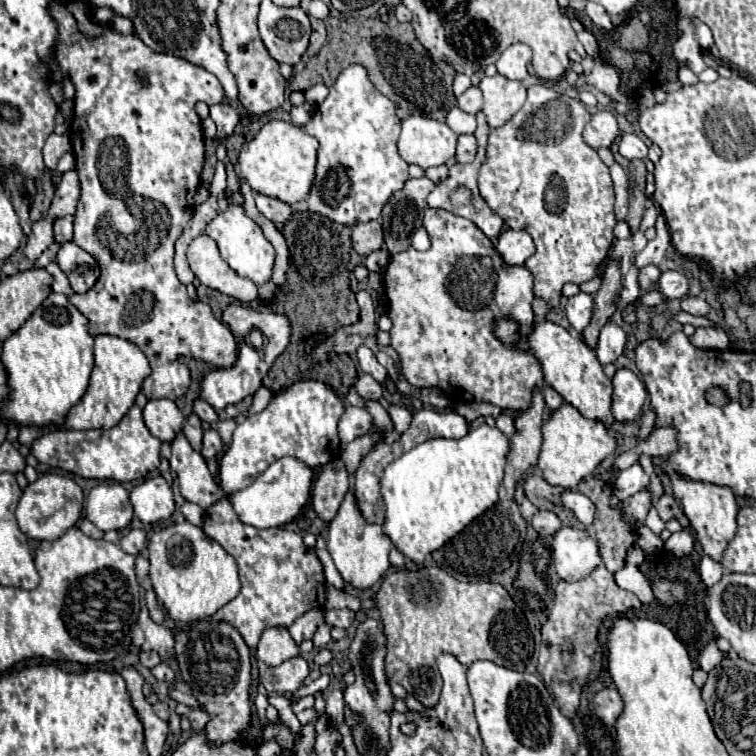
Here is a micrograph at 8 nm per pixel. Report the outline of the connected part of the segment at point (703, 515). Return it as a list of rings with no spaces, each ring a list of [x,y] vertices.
[[[670,474],[674,496],[680,500],[684,514],[688,516],[692,528],[696,530],[698,542],[702,544],[702,550],[706,556],[710,556],[716,562],[722,562],[722,554],[730,540],[736,536],[736,514],[738,504],[730,488],[706,484],[706,482],[690,482],[686,478],[678,478],[678,474]]]

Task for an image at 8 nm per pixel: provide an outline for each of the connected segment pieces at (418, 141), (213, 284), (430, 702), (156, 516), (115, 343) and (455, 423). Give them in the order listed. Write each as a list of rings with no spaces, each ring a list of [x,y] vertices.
[[[418,114],[402,122],[398,152],[408,164],[416,164],[420,168],[440,166],[454,156],[456,140],[458,134],[444,122]]]
[[[202,234],[194,238],[188,246],[188,262],[196,278],[214,290],[220,290],[222,294],[228,294],[242,302],[252,302],[258,298],[258,288],[252,280],[238,276],[226,260],[220,256],[218,244]]]
[[[420,566],[416,570],[400,570],[388,574],[372,600],[380,610],[380,618],[386,626],[388,636],[386,676],[388,680],[402,684],[406,692],[422,702],[426,708],[434,708],[438,704],[442,678],[438,676],[438,666],[434,662],[442,652],[456,652],[456,658],[464,666],[470,666],[476,660],[490,660],[498,666],[518,672],[524,672],[530,656],[534,654],[534,640],[528,630],[526,616],[500,584],[472,584],[463,574],[449,572],[439,566]]]
[[[154,474],[138,484],[130,492],[130,502],[134,506],[134,516],[138,516],[144,524],[164,522],[176,508],[172,488],[160,474]]]
[[[96,336],[94,338],[94,370],[90,374],[90,384],[86,388],[86,394],[80,398],[76,406],[70,408],[62,424],[46,424],[46,426],[26,426],[20,428],[20,444],[32,446],[34,440],[42,438],[54,428],[74,428],[74,430],[90,430],[90,428],[112,428],[116,426],[122,416],[128,412],[128,408],[134,404],[136,394],[142,388],[144,378],[150,374],[148,358],[134,346],[132,342],[118,338],[118,336]]]
[[[420,410],[414,414],[406,436],[414,436],[414,446],[430,438],[462,438],[468,432],[466,420],[456,412]]]

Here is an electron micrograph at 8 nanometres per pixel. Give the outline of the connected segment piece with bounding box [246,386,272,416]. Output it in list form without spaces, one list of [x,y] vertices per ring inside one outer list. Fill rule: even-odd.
[[[262,386],[256,394],[254,394],[254,404],[252,404],[252,408],[246,412],[246,416],[252,416],[252,414],[258,414],[258,412],[262,412],[266,406],[268,406],[268,402],[272,400],[272,394]]]

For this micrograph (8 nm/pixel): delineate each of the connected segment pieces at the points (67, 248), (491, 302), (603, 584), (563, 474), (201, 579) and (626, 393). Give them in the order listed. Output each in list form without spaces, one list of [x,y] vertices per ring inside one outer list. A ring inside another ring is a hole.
[[[66,242],[60,246],[58,254],[56,254],[56,262],[62,268],[62,272],[66,274],[70,288],[74,292],[86,292],[90,290],[90,286],[94,286],[94,282],[98,280],[100,274],[100,266],[98,262],[80,246],[76,246],[74,242]]]
[[[428,208],[422,224],[432,246],[426,252],[410,248],[406,252],[392,254],[384,270],[384,288],[390,302],[388,316],[392,320],[390,338],[392,348],[400,356],[404,378],[416,388],[440,388],[452,400],[490,402],[494,406],[500,406],[500,402],[510,402],[510,408],[528,408],[534,388],[542,388],[544,384],[542,368],[532,354],[502,346],[502,342],[498,342],[494,336],[492,322],[504,314],[510,314],[522,326],[522,332],[530,330],[534,322],[530,270],[526,266],[506,264],[486,234],[474,222],[462,216]]]
[[[598,566],[592,570],[590,576],[586,576],[580,582],[566,582],[560,580],[556,586],[556,598],[554,598],[554,606],[548,614],[548,622],[542,626],[542,644],[540,644],[540,656],[538,656],[538,674],[544,678],[544,682],[574,682],[574,680],[592,680],[598,676],[598,672],[602,670],[602,646],[598,642],[598,630],[604,622],[604,618],[614,616],[616,612],[626,612],[630,608],[638,608],[642,606],[640,600],[628,592],[618,588],[618,584],[614,582],[614,574],[610,574],[604,566]]]
[[[562,404],[542,426],[544,444],[538,466],[546,482],[562,488],[574,488],[580,480],[594,474],[604,458],[616,452],[616,438],[600,420],[584,418],[572,404]]]
[[[182,522],[182,524],[172,524],[162,530],[158,530],[150,542],[148,542],[148,560],[150,560],[150,580],[156,590],[156,596],[160,598],[162,608],[168,612],[168,616],[180,624],[194,622],[194,618],[210,618],[216,614],[226,602],[238,596],[240,592],[240,578],[238,578],[238,566],[236,560],[212,538],[208,538],[202,528]]]
[[[628,368],[616,370],[612,378],[612,414],[616,420],[632,422],[646,400],[646,386],[644,382]]]

